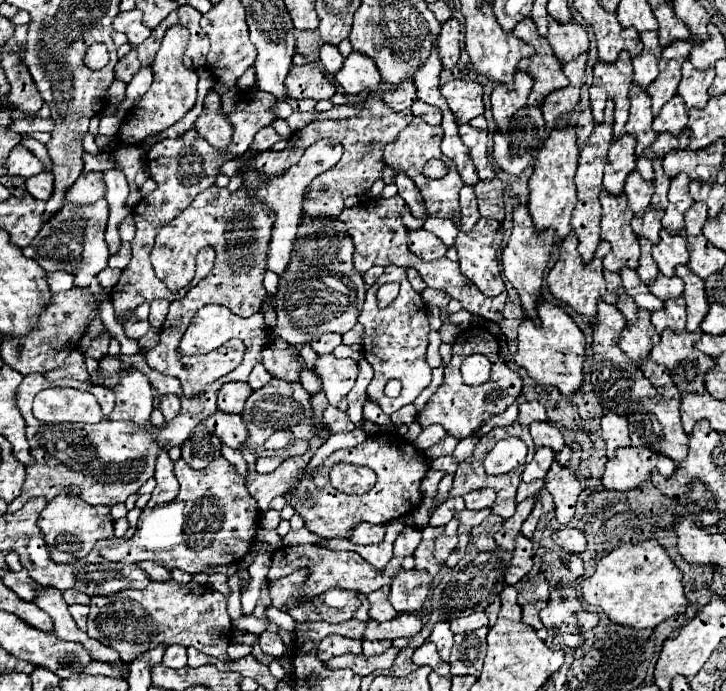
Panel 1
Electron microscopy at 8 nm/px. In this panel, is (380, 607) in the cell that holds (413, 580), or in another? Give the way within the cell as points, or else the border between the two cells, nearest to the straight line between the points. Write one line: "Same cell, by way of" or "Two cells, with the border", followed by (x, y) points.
Two cells, with the border (390, 586), (388, 600), (391, 602), (391, 605), (398, 611), (398, 613)

